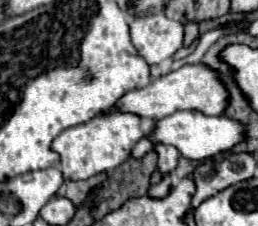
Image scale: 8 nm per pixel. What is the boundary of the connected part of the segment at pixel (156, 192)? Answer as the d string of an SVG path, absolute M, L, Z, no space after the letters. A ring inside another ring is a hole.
M164 175L164 179L162 179L158 185L150 187L148 197L152 197L152 199L162 199L162 197L166 197L166 195L168 195L168 191L170 191L170 177L168 177L168 175Z

